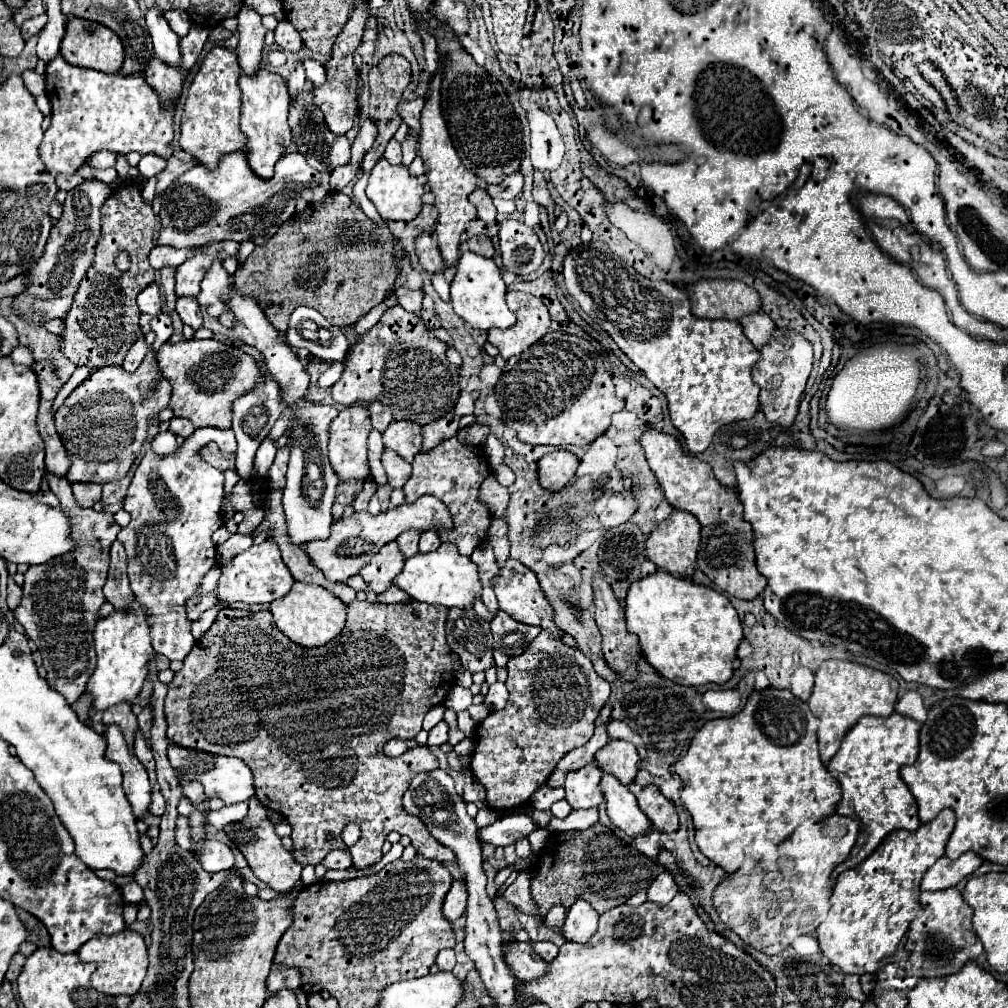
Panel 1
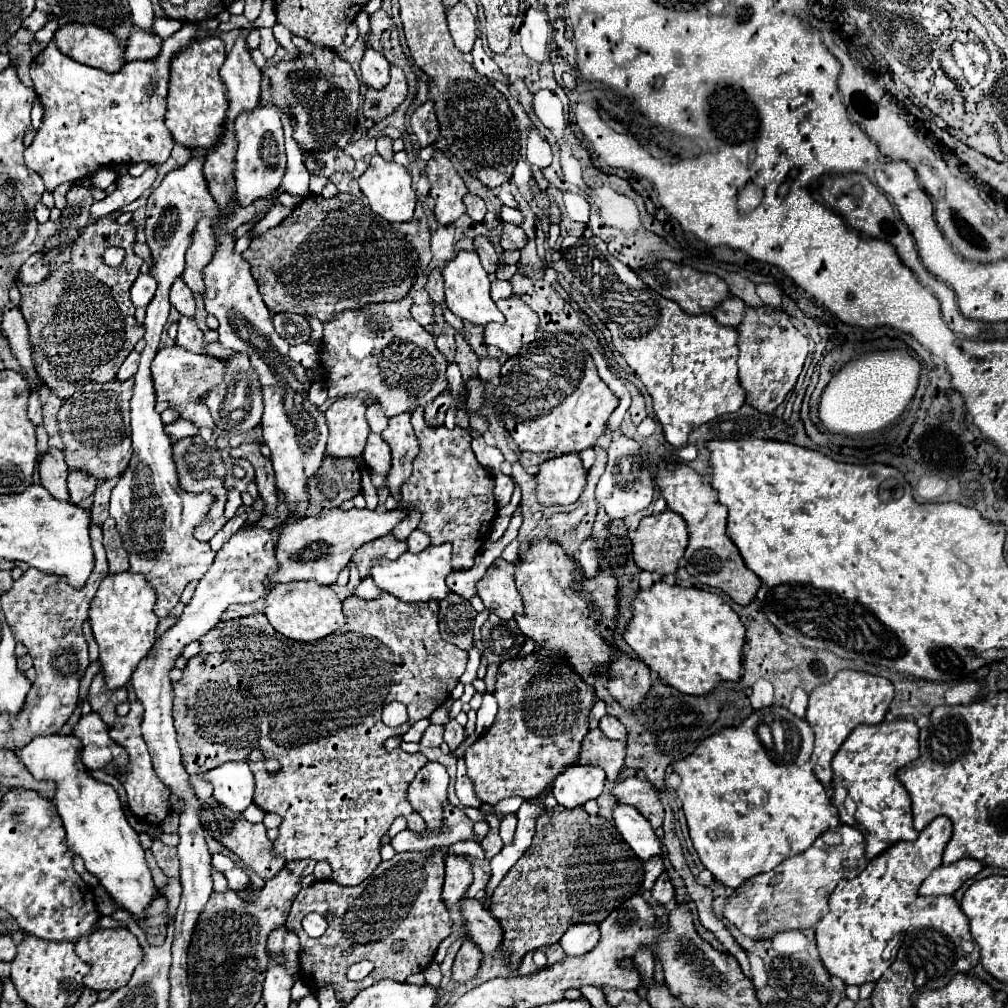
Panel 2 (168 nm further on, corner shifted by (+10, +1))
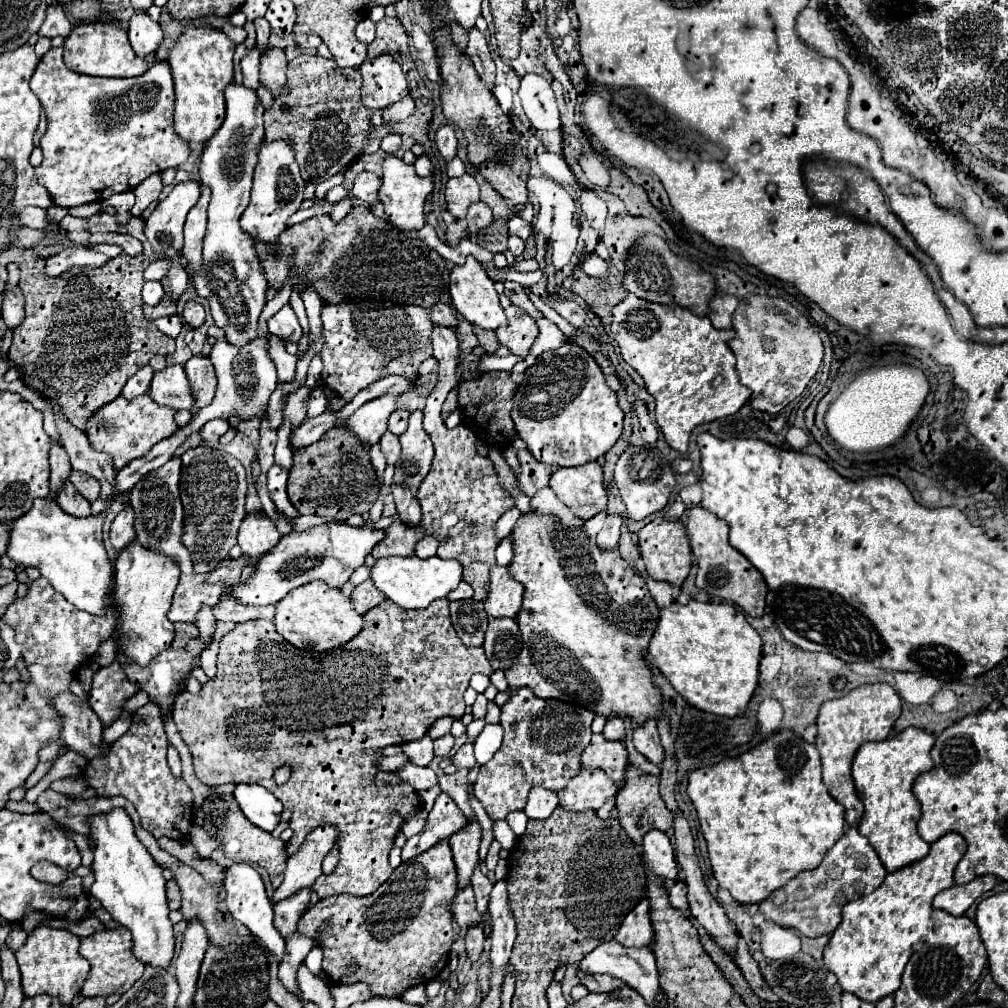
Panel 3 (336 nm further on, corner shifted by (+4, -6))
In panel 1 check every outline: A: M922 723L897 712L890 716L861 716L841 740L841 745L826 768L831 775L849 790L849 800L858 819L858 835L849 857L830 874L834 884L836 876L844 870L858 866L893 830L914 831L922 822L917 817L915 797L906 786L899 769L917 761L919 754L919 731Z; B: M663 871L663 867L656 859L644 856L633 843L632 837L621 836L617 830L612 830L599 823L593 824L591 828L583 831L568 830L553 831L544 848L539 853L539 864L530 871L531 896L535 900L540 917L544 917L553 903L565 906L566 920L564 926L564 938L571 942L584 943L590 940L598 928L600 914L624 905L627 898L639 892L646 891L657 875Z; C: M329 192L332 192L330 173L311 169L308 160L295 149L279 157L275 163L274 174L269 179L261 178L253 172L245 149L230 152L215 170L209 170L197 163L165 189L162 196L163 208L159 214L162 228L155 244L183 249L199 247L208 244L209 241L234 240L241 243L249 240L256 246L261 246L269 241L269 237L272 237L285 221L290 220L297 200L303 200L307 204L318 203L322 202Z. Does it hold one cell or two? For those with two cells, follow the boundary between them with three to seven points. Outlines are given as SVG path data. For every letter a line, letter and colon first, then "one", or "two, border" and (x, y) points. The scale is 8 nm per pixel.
A: one
B: two, border (567, 910), (569, 905), (579, 896), (586, 900), (599, 914)
C: one

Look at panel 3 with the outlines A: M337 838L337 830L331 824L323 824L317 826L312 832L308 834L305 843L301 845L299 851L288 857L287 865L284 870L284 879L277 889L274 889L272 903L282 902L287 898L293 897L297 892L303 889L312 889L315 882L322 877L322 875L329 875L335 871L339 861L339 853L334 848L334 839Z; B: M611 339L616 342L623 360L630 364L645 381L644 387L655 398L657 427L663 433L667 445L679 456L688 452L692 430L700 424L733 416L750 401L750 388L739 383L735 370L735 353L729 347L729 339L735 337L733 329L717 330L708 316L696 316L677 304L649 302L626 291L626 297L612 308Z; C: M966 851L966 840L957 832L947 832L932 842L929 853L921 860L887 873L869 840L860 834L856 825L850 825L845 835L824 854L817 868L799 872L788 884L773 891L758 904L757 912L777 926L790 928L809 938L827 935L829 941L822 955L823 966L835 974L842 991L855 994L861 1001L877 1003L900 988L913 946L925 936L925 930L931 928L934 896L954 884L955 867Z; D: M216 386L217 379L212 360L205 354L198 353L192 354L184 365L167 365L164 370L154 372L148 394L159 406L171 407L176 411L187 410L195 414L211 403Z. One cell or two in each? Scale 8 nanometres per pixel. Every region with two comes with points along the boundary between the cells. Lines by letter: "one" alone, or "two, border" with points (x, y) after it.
A: two, border (333, 846), (321, 862), (323, 874)
B: one
C: two, border (888, 873), (877, 887), (868, 893), (851, 899), (840, 910), (841, 919), (829, 937)
D: two, border (184, 365), (184, 372), (188, 378), (192, 396), (195, 400), (191, 410)

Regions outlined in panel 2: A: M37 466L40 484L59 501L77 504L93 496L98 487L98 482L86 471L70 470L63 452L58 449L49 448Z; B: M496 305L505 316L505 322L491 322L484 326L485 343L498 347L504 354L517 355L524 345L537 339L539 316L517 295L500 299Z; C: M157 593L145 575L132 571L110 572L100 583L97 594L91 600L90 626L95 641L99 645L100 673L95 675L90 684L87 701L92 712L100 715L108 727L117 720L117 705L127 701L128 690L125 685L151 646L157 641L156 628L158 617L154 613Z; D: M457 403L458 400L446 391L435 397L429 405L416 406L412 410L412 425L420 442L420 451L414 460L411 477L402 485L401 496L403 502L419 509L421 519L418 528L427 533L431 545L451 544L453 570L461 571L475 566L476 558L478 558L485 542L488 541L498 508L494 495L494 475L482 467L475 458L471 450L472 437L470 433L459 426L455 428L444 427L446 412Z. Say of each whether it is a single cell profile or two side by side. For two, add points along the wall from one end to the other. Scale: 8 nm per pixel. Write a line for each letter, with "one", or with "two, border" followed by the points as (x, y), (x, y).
A: two, border (70, 470), (66, 479), (70, 501)
B: one
C: two, border (100, 672), (104, 675), (104, 682), (110, 688), (124, 686)
D: two, border (424, 407), (424, 420), (432, 426), (443, 426)

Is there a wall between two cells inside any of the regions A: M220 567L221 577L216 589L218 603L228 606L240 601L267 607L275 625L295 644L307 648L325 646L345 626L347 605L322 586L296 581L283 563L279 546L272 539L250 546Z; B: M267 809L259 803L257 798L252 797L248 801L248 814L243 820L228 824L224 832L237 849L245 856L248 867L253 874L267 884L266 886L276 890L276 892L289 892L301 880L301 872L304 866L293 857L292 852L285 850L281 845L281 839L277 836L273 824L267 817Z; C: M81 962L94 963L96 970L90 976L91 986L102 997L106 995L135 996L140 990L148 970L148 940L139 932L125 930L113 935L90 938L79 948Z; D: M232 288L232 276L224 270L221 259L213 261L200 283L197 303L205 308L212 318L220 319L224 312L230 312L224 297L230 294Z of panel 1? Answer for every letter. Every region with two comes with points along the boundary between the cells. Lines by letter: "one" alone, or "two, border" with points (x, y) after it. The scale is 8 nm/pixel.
A: two, border (296, 581), (283, 597), (278, 597), (266, 606)
B: one
C: one
D: one

